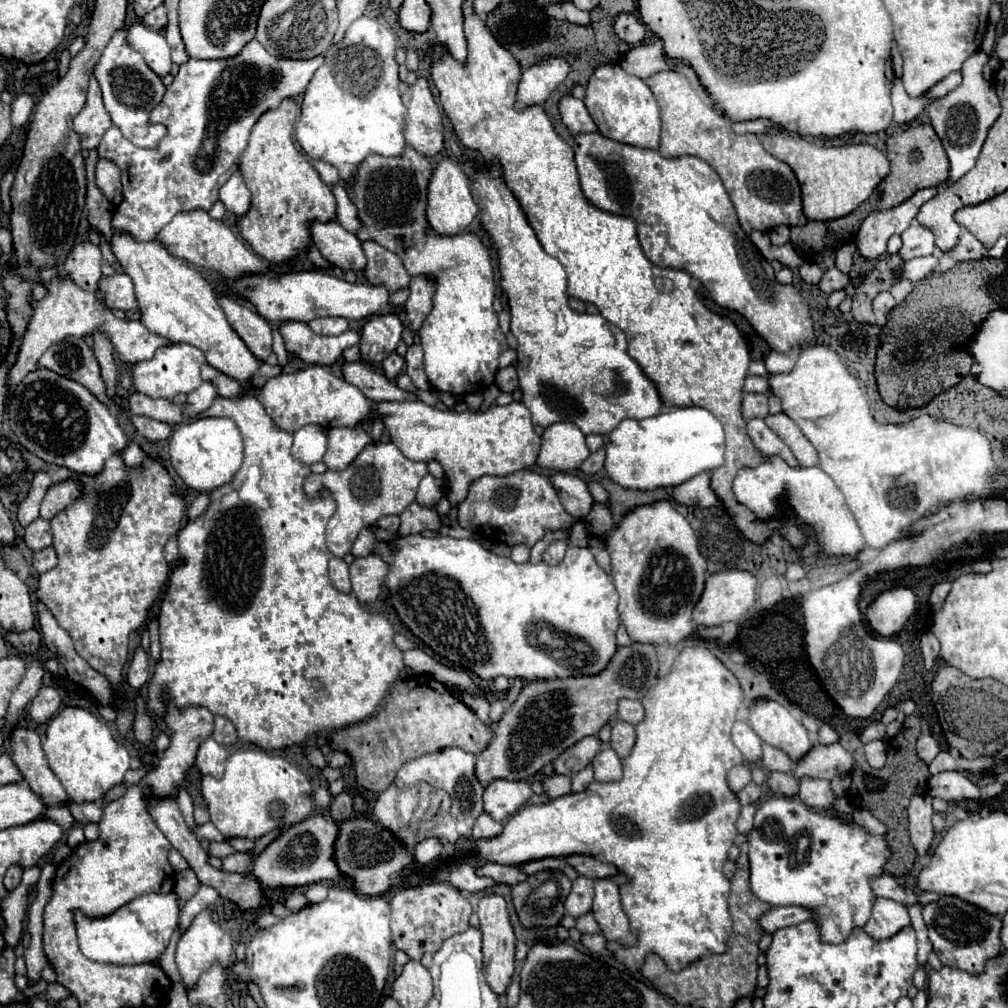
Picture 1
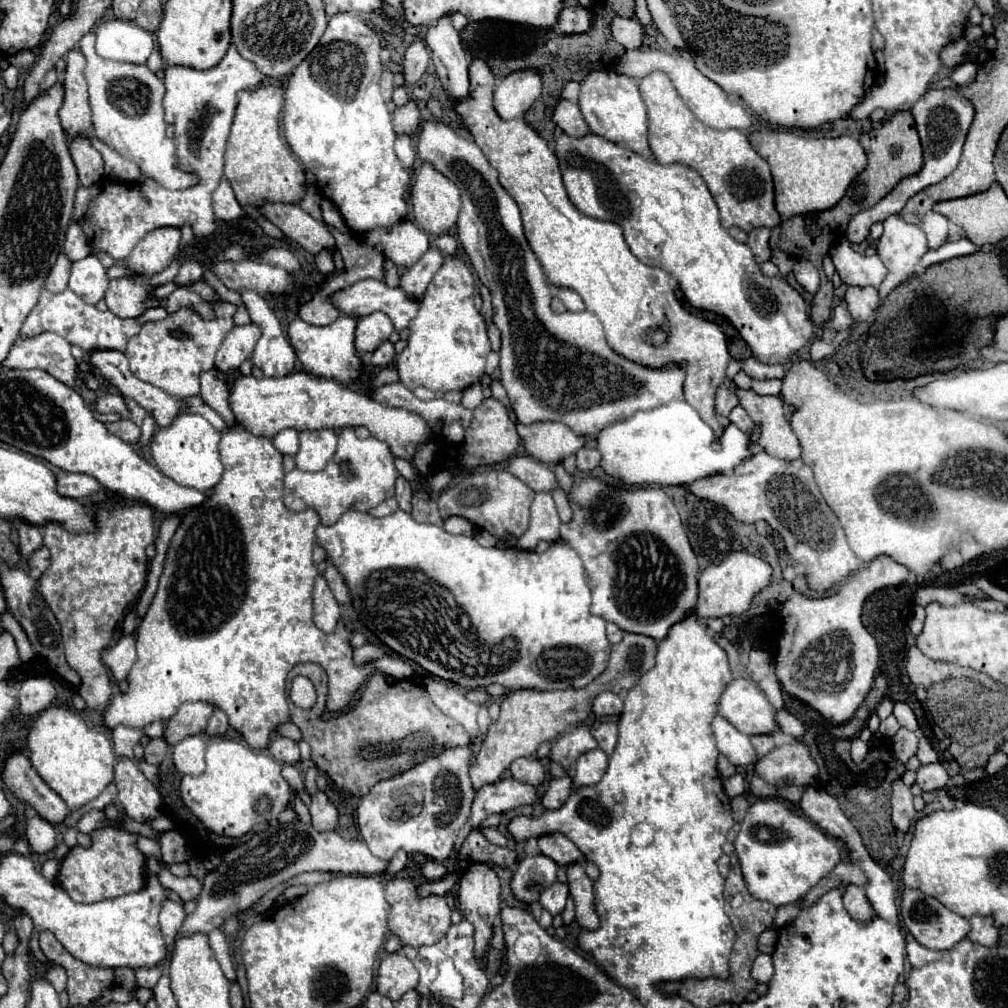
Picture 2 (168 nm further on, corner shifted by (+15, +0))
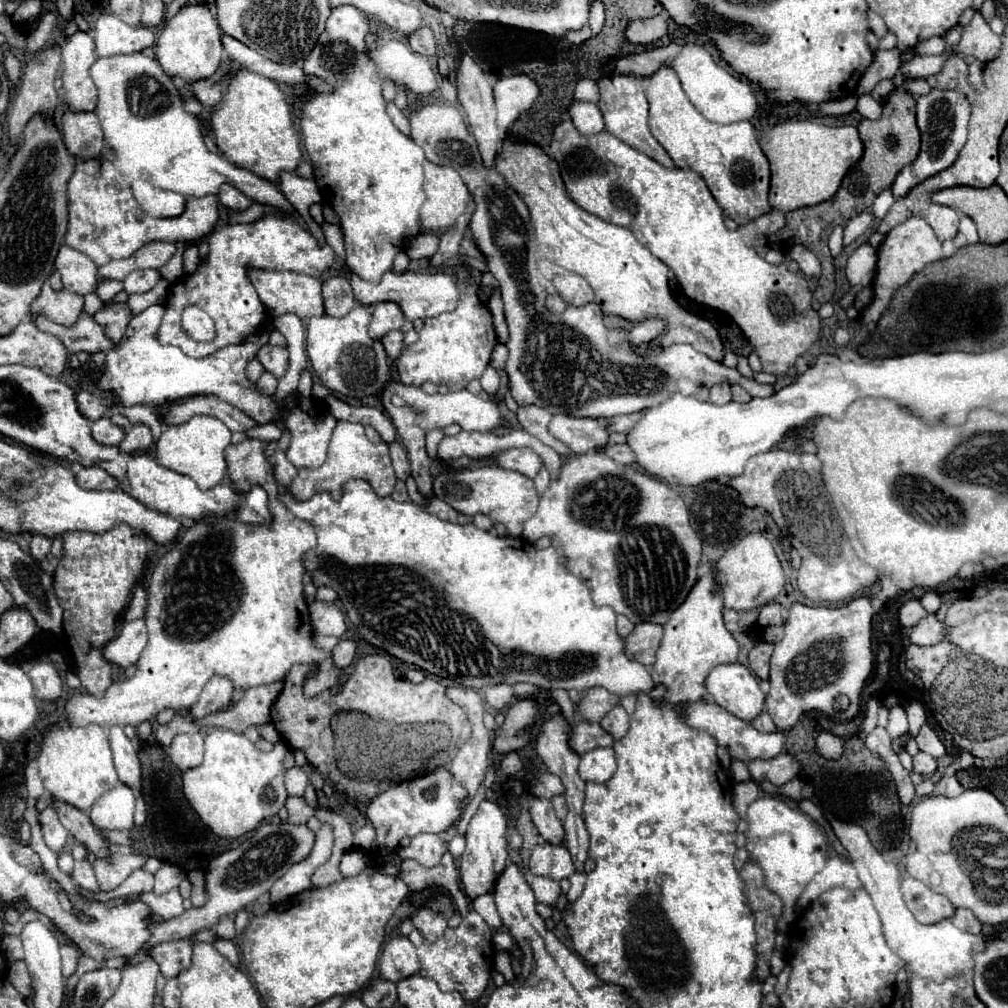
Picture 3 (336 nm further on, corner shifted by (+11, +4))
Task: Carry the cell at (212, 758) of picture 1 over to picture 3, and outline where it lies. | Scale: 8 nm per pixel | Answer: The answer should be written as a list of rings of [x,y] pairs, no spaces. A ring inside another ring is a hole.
[[[201,731],[197,733],[185,733],[185,735],[177,735],[171,743],[171,761],[181,769],[181,771],[187,771],[187,769],[193,769],[197,765],[201,765],[203,761],[203,741],[205,741],[205,735]]]

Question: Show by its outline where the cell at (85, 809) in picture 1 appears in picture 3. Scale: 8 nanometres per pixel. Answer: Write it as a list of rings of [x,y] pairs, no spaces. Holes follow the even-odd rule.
[[[119,783],[95,801],[95,805],[89,811],[89,819],[99,831],[131,829],[135,825],[133,811],[135,811],[133,789]]]

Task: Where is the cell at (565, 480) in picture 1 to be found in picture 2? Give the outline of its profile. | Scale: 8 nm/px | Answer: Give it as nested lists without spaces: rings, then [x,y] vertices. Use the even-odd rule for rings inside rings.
[[[515,455],[509,461],[507,471],[529,485],[533,491],[553,491],[557,487],[555,473],[549,469],[549,465],[537,461],[531,455]]]

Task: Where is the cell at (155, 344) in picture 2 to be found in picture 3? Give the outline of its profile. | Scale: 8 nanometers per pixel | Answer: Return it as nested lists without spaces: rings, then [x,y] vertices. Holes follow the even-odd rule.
[[[265,217],[255,223],[230,224],[217,229],[209,237],[209,255],[205,263],[193,275],[181,277],[175,287],[169,289],[165,301],[165,317],[157,331],[157,341],[161,345],[177,345],[189,357],[207,357],[229,343],[237,343],[241,337],[255,333],[261,323],[267,319],[267,311],[259,301],[253,285],[247,279],[249,267],[275,269],[275,271],[299,271],[313,273],[315,279],[333,263],[335,253],[329,245],[319,247],[315,237],[305,231],[295,217]],[[187,305],[199,305],[215,321],[217,337],[209,343],[195,341],[181,327],[181,313]]]

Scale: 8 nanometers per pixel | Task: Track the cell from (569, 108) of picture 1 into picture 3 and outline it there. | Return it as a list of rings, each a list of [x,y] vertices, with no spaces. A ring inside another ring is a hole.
[[[573,101],[571,107],[567,109],[575,129],[581,135],[595,135],[605,129],[603,125],[603,115],[597,109],[595,103],[585,103],[585,101]]]

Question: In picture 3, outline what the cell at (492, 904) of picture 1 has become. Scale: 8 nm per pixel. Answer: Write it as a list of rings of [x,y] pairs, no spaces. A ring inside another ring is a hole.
[[[485,799],[467,827],[467,847],[461,855],[459,875],[461,875],[465,895],[469,899],[475,899],[493,893],[497,877],[505,871],[505,867],[507,867],[507,821],[499,805]]]

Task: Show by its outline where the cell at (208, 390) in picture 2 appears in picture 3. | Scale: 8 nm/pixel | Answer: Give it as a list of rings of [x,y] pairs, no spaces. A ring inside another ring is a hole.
[[[273,423],[257,425],[257,429],[247,429],[245,433],[247,433],[247,437],[257,437],[257,439],[265,439],[265,441],[279,441],[279,437],[281,437],[279,427]]]

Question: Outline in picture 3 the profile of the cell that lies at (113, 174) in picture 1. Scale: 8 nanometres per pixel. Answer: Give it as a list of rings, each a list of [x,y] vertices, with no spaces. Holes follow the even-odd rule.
[[[65,111],[63,141],[73,157],[97,159],[103,151],[103,129],[95,113]]]

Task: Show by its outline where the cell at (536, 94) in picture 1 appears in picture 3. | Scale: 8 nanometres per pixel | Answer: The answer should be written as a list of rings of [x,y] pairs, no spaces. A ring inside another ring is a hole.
[[[529,75],[503,77],[497,81],[493,91],[497,105],[497,125],[501,129],[509,129],[513,121],[539,97],[539,85]]]

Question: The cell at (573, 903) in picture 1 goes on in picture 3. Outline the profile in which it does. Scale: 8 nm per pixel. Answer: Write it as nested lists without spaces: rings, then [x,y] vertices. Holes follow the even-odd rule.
[[[535,877],[533,883],[531,883],[531,889],[535,893],[535,899],[539,903],[545,903],[545,905],[555,905],[559,895],[561,895],[561,887],[557,881],[549,879],[549,877]]]

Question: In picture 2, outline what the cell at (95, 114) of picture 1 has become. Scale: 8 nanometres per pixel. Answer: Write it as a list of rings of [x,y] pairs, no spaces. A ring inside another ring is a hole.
[[[71,49],[67,53],[67,71],[63,79],[65,95],[63,95],[63,105],[59,109],[61,125],[71,139],[91,129],[91,107],[89,107],[83,69],[85,69],[83,53],[79,49]]]

